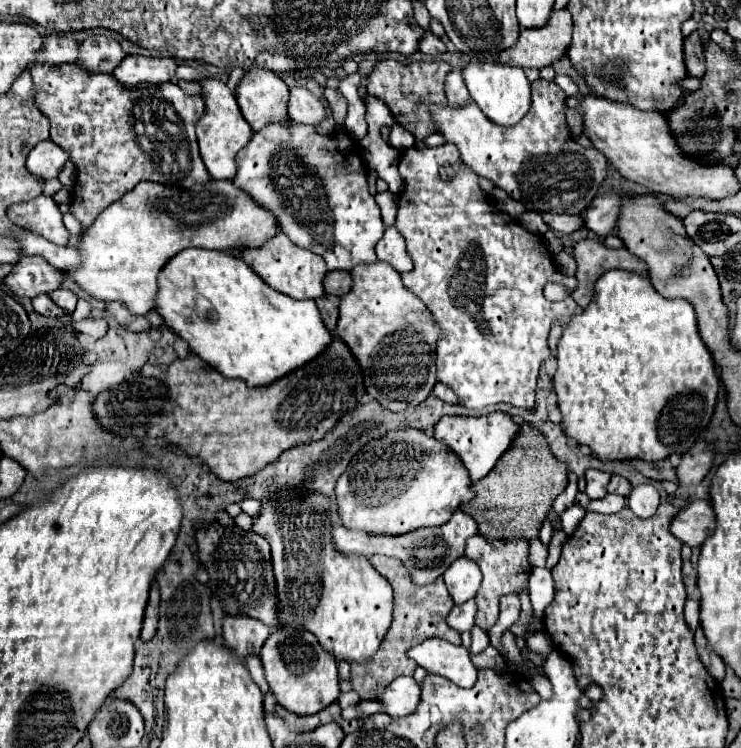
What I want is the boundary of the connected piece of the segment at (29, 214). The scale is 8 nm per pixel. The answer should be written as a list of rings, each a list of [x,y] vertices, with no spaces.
[[[39,195],[37,199],[9,207],[9,219],[55,245],[69,243],[69,231],[63,225],[63,215],[51,197]]]

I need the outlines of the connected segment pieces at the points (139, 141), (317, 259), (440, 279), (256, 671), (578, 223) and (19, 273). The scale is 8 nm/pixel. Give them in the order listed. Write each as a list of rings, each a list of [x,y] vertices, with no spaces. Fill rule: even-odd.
[[[35,65],[31,77],[37,91],[37,107],[51,121],[51,141],[61,145],[77,167],[77,179],[73,185],[71,215],[87,229],[97,219],[97,213],[105,211],[113,201],[119,201],[129,189],[141,181],[155,181],[163,185],[191,187],[195,183],[207,183],[211,177],[199,157],[195,139],[195,121],[203,113],[201,95],[189,95],[175,83],[141,87],[125,87],[109,75],[95,75],[79,65]]]
[[[283,233],[275,235],[269,243],[265,243],[259,249],[235,249],[233,251],[235,257],[243,259],[269,287],[273,287],[275,291],[289,295],[293,299],[317,299],[317,297],[325,297],[325,289],[323,289],[323,279],[327,275],[327,265],[323,261],[321,255],[311,253],[309,249],[301,249],[295,243],[291,243]]]
[[[453,143],[403,151],[399,173],[405,187],[399,197],[395,227],[405,237],[407,253],[415,267],[403,273],[401,279],[403,285],[429,307],[437,325],[443,329],[443,339],[437,343],[437,379],[459,395],[461,405],[483,409],[495,403],[509,403],[521,409],[533,409],[539,367],[551,353],[547,347],[551,325],[559,321],[565,327],[577,311],[577,303],[571,297],[577,279],[557,271],[553,259],[543,251],[543,239],[539,235],[529,233],[517,219],[497,211],[491,201],[485,199],[479,177],[467,165],[463,165],[451,183],[445,183],[441,171],[457,161],[461,161],[461,157]],[[549,281],[563,283],[569,297],[559,303],[547,301],[543,287]]]
[[[247,657],[247,669],[249,669],[249,673],[251,673],[251,679],[259,685],[259,689],[261,689],[261,693],[267,693],[269,691],[269,685],[267,685],[267,681],[265,681],[265,675],[263,675],[263,665],[261,665],[261,661],[257,659],[257,657]]]
[[[541,213],[543,221],[557,233],[575,233],[585,227],[581,215],[557,215],[557,213]]]
[[[22,256],[13,265],[13,273],[5,277],[5,285],[17,297],[37,297],[41,293],[51,293],[61,287],[65,271],[53,269],[41,256]]]

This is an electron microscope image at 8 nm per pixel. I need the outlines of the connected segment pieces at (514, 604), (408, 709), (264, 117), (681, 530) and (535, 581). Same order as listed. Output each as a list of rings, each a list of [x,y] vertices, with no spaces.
[[[517,593],[515,595],[505,595],[501,597],[501,613],[499,613],[499,619],[497,623],[489,629],[489,639],[491,639],[491,645],[499,651],[505,664],[507,664],[507,658],[503,650],[503,643],[501,643],[501,635],[513,625],[519,621],[519,613],[521,613],[521,603],[519,603],[519,597]]]
[[[397,677],[377,701],[383,705],[383,713],[391,717],[405,717],[415,711],[421,701],[421,687],[413,677]]]
[[[249,69],[237,85],[235,95],[241,113],[253,131],[261,131],[263,125],[277,121],[281,121],[281,125],[291,121],[287,113],[289,87],[271,71]]]
[[[693,499],[671,523],[671,533],[689,547],[701,547],[715,529],[715,513],[709,501]]]
[[[537,567],[529,575],[529,593],[531,605],[537,617],[543,617],[545,607],[553,601],[553,577],[551,571],[545,567]]]

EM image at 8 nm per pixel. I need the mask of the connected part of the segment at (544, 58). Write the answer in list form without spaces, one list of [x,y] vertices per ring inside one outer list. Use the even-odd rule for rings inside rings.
[[[567,9],[555,11],[549,25],[541,29],[521,29],[519,41],[501,51],[499,61],[507,65],[517,67],[547,67],[559,61],[565,55],[565,49],[569,49],[573,33],[573,21],[571,13]]]

